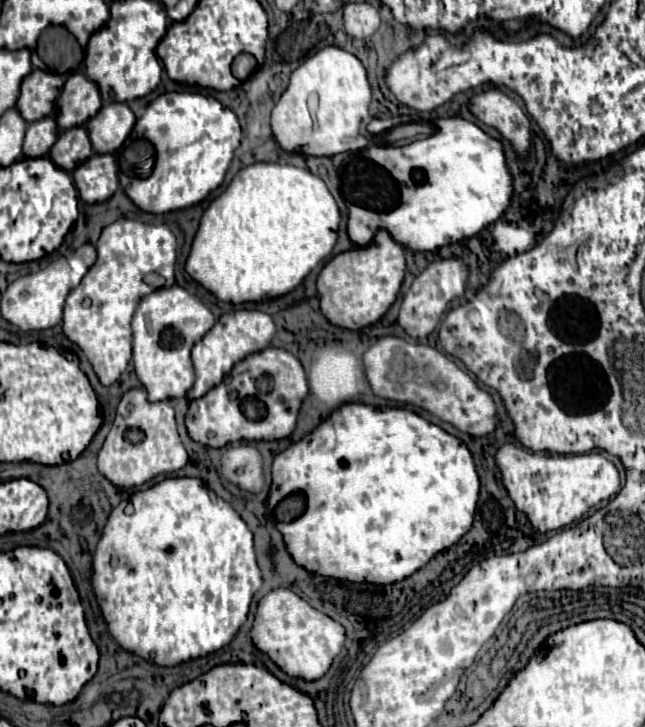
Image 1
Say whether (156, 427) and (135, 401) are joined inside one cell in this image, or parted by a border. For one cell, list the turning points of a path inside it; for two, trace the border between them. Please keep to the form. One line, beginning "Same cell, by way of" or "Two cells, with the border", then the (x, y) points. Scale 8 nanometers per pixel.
Same cell, by way of (148, 415)

